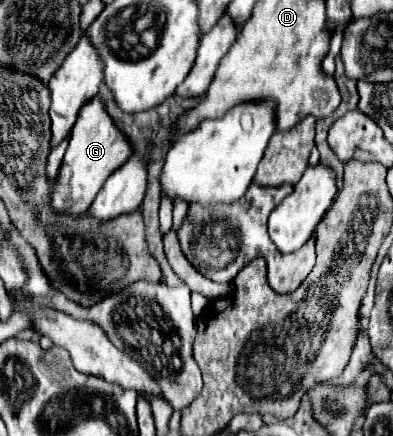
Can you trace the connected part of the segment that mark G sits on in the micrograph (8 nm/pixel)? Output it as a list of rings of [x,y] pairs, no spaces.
[[[94,95],[88,103],[82,105],[78,119],[72,127],[72,139],[52,191],[52,207],[58,213],[72,213],[72,215],[86,211],[92,205],[104,181],[110,177],[110,173],[120,165],[124,165],[132,153],[134,149],[128,137],[114,125],[102,97]]]

